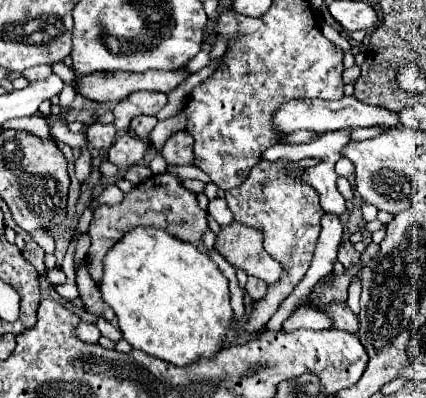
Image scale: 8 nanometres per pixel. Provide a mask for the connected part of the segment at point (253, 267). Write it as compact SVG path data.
M231 222L227 226L221 226L221 232L215 238L215 250L235 268L243 270L247 276L255 276L265 280L267 284L273 284L279 280L279 262L271 260L271 256L263 248L261 236L255 236L255 232L261 232L259 228L249 228L239 222Z

